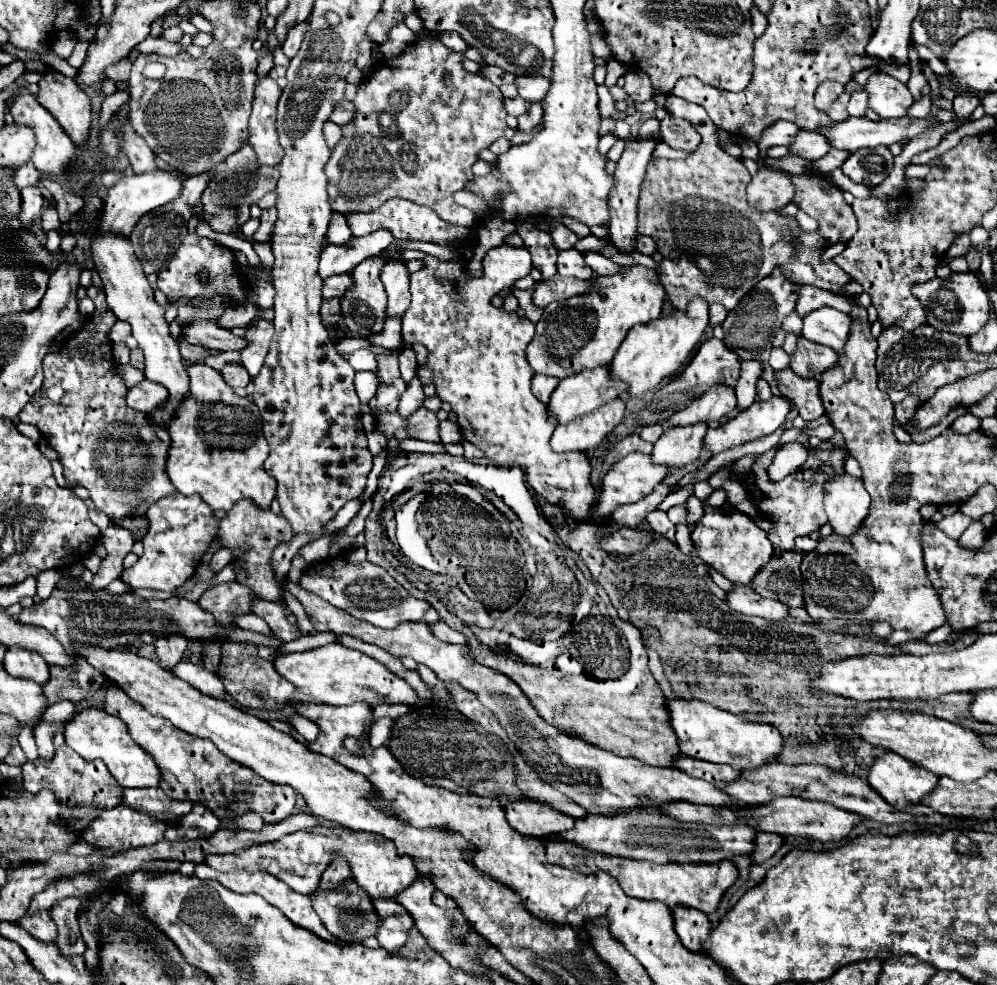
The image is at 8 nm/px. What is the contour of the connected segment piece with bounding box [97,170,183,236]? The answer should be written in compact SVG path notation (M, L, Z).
M163 170L147 172L147 174L133 174L129 178L119 180L113 188L107 190L105 206L103 206L97 230L101 234L115 232L117 236L129 236L129 232L135 228L135 224L139 222L139 218L143 214L147 214L163 204L173 202L181 194L181 182L183 182L181 172L163 172Z

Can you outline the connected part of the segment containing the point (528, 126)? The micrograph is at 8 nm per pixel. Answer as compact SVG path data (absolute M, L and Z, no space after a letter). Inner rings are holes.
M535 102L535 104L531 104L529 112L517 118L517 120L519 120L519 132L529 134L529 136L531 136L531 134L535 134L535 132L537 132L537 128L539 128L541 118L543 118L543 108L541 108L541 104L537 104L537 102Z

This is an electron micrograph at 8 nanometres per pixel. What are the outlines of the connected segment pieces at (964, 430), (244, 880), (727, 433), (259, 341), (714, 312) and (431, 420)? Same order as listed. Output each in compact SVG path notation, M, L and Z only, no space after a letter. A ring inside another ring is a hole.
M967 412L967 414L961 414L949 428L955 432L961 432L961 434L969 434L973 430L979 430L979 422L981 422L979 418L975 418L971 412Z
M231 872L231 874L211 874L211 876L217 878L217 880L221 880L225 886L229 886L231 890L235 890L235 892L239 892L239 894L259 894L259 896L263 896L269 904L273 904L275 908L279 908L293 924L297 924L297 926L301 926L301 928L305 928L305 930L309 930L309 932L313 932L313 934L317 934L319 938L331 940L331 942L335 942L335 944L345 944L343 940L337 940L335 936L329 936L327 928L321 924L319 916L315 914L309 896L301 896L299 892L293 892L287 884L283 884L283 882L277 880L275 876L265 874L265 872Z
M773 396L771 400L763 402L757 400L747 410L739 412L739 416L727 420L717 430L707 430L703 446L711 452L711 456L743 446L745 442L753 442L775 432L791 410L791 402L785 398Z
M257 314L245 334L247 346L239 352L241 354L241 366L255 378L257 372L261 370L267 350L269 350L269 342L273 336L273 322L265 320L261 314Z
M713 304L713 306L709 306L709 326L711 328L715 328L717 324L721 324L725 318L727 318L727 310L721 306L721 304Z
M421 406L415 414L409 416L409 428L407 432L413 438L419 440L429 440L429 442L439 442L439 420L437 414Z

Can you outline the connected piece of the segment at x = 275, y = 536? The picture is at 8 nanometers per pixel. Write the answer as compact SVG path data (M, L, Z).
M241 500L221 520L217 536L221 538L223 546L233 550L233 560L237 560L237 564L241 566L237 582L251 588L261 600L277 602L281 598L281 586L271 568L271 556L279 544L293 540L293 536L289 536L287 520L281 514L273 514L271 510L257 508L253 500Z

